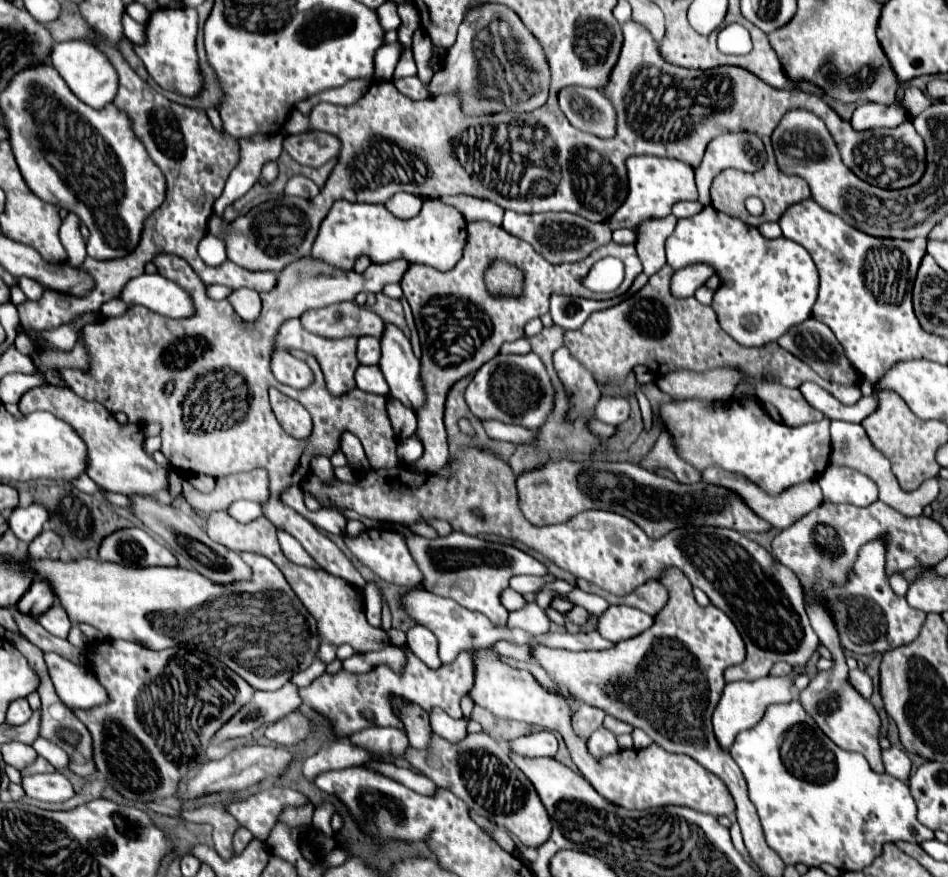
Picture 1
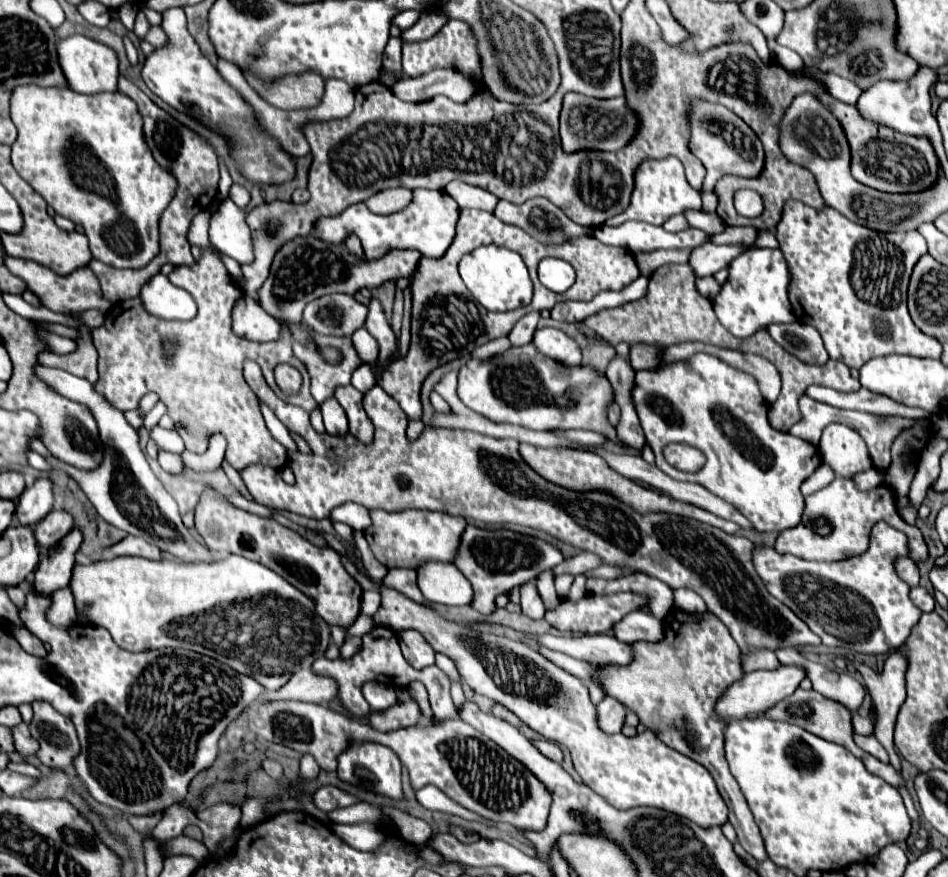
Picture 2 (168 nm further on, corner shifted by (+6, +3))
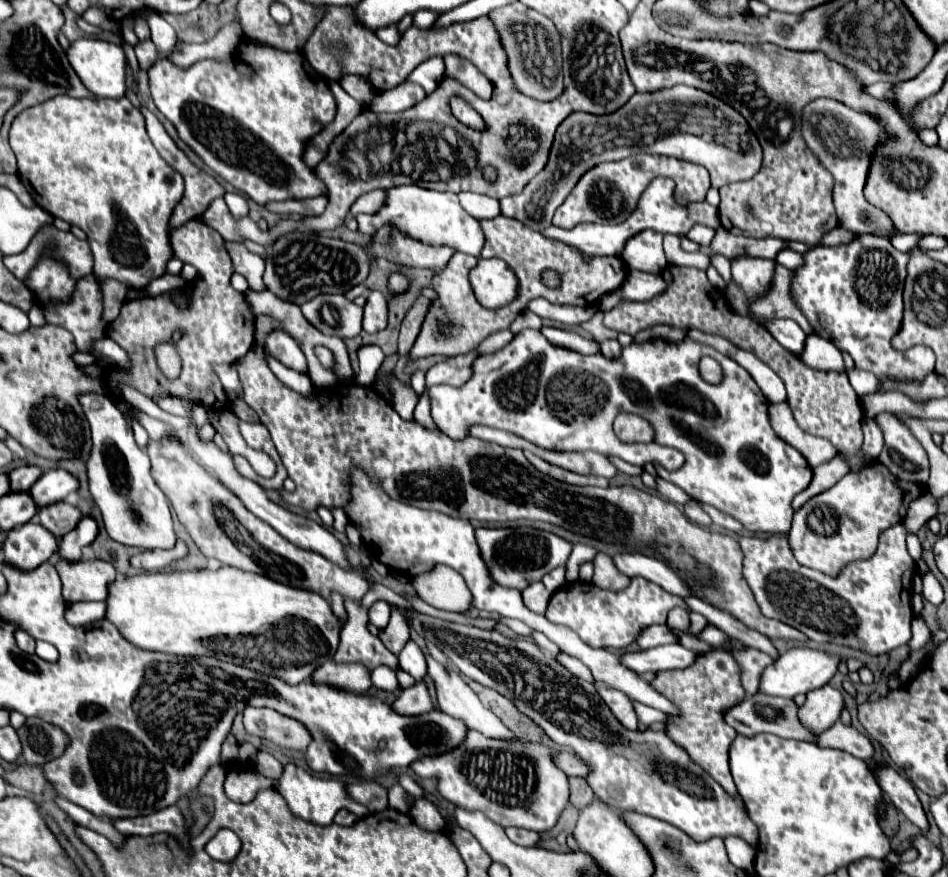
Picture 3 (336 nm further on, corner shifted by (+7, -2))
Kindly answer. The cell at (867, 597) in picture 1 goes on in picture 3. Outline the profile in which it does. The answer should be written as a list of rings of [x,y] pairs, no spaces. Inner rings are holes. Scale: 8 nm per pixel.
[[[896,524],[880,534],[878,550],[868,560],[842,568],[836,578],[798,564],[786,538],[740,538],[744,578],[764,616],[786,622],[822,646],[846,646],[870,656],[888,654],[910,640],[912,576],[916,562],[906,550],[906,528]]]

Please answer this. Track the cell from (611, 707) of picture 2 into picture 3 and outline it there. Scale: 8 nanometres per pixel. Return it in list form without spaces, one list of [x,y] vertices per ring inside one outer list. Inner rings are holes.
[[[600,688],[598,694],[604,698],[604,702],[608,704],[608,708],[612,710],[612,714],[620,720],[620,724],[628,730],[638,730],[638,718],[636,712],[632,708],[630,698],[620,692],[620,690],[612,690],[612,688]]]

